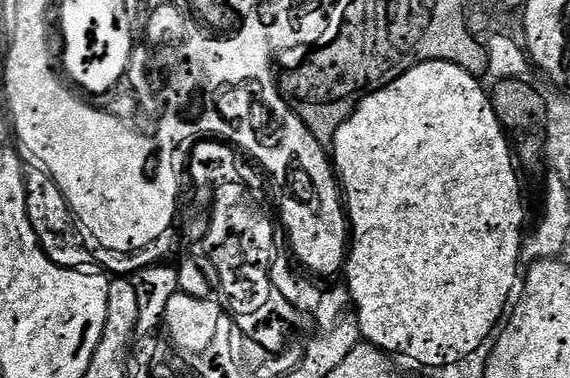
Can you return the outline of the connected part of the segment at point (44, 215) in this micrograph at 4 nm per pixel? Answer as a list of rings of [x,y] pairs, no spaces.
[[[40,167],[26,168],[25,194],[27,195],[27,215],[31,219],[31,227],[35,231],[45,254],[55,264],[63,266],[64,269],[81,269],[82,267],[92,266],[89,264],[96,259],[97,253],[99,254],[98,246],[95,244],[93,236],[81,226],[77,216],[73,214],[73,208],[69,206],[63,191],[59,191],[59,187],[53,182],[51,175]]]

